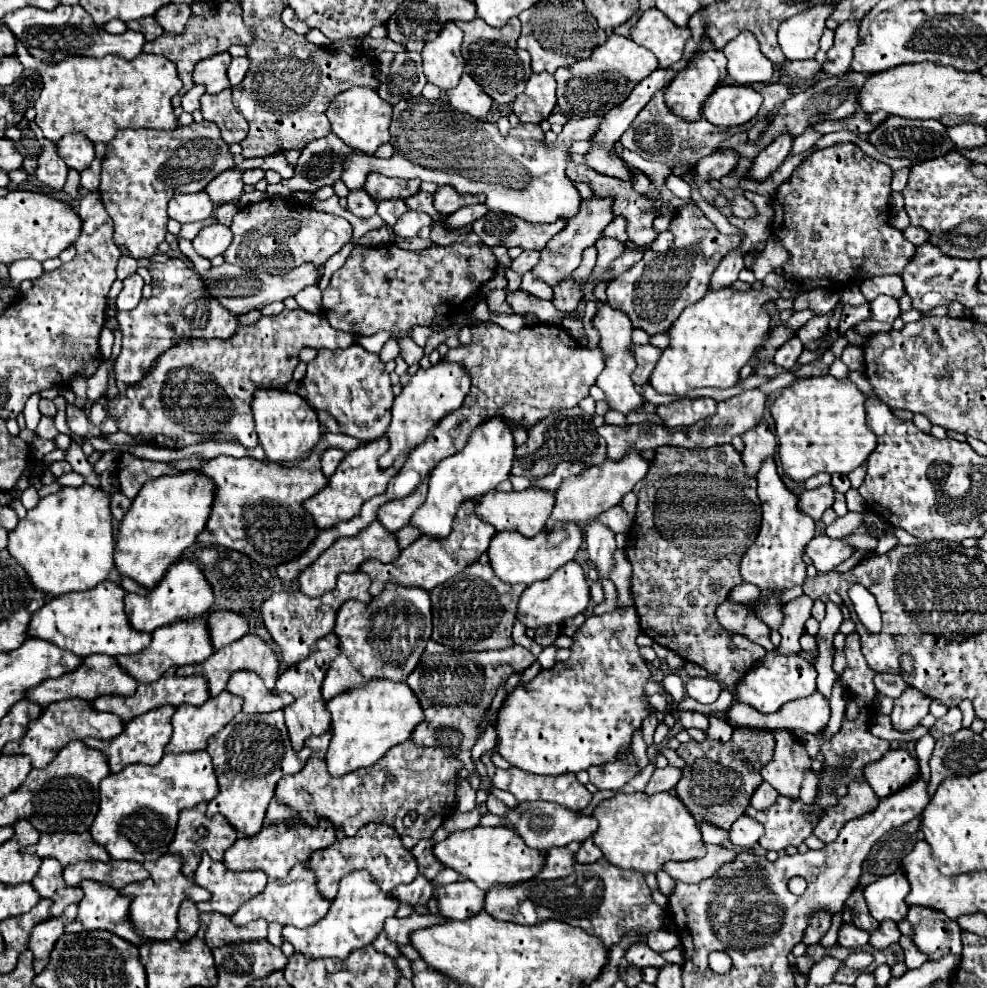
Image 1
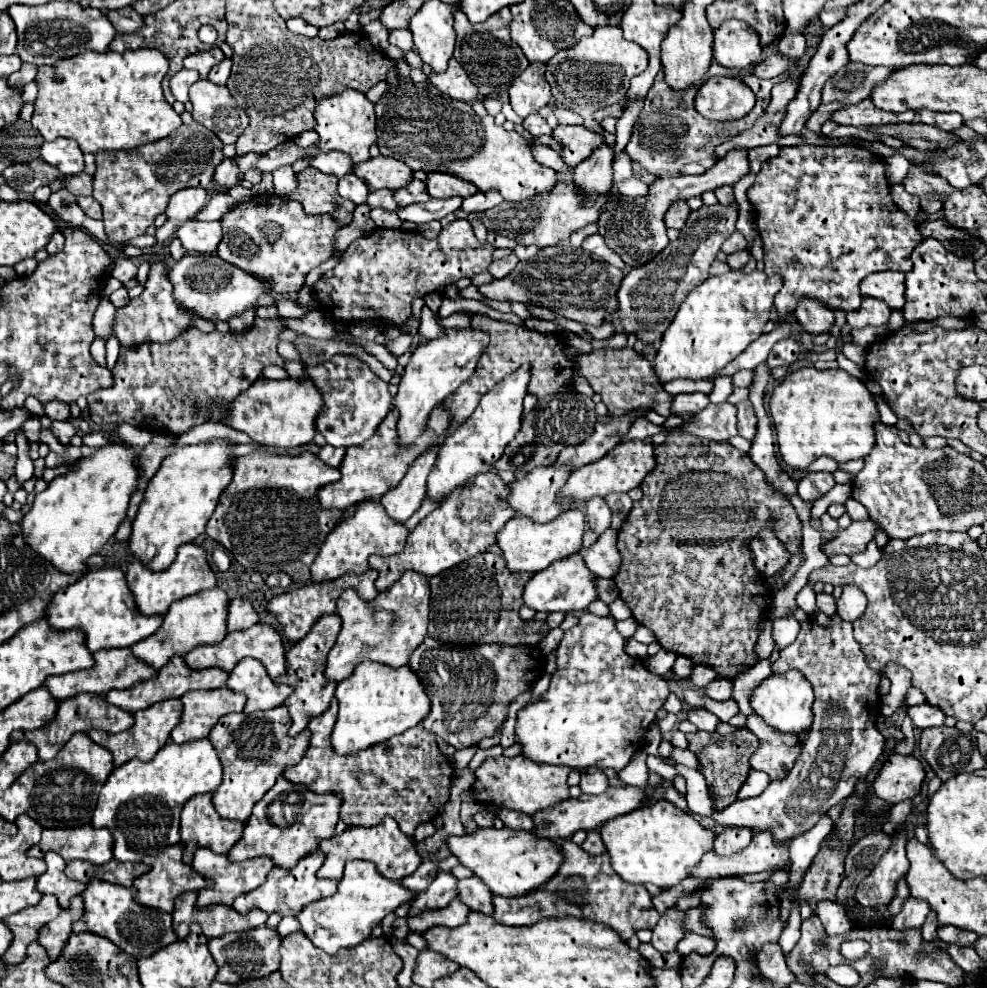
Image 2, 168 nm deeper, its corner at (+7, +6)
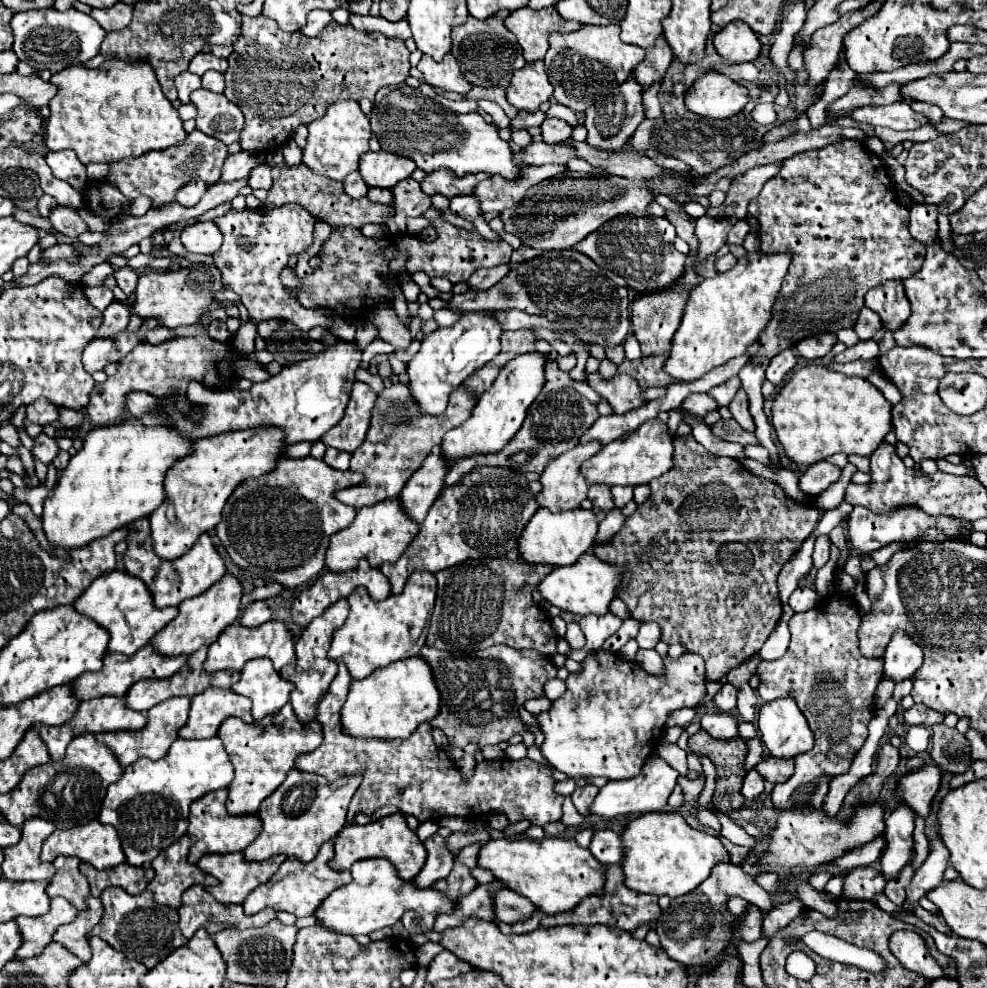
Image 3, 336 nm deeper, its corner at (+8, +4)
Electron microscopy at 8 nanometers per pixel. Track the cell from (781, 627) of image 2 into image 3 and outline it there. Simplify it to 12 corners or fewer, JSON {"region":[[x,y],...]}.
{"region":[[781,620],[757,656],[777,660],[787,652],[789,626]]}

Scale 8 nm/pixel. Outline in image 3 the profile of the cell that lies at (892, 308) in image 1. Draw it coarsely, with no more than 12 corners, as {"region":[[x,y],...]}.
{"region":[[861,308],[853,330],[871,340],[883,328],[873,310]]}

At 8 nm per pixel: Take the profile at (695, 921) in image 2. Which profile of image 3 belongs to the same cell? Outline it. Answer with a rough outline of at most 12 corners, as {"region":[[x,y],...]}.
{"region":[[749,906],[735,932],[755,942],[761,932],[761,910]]}

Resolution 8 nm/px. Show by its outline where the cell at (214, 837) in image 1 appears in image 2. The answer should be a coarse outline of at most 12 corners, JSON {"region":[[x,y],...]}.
{"region":[[212,794],[182,808],[182,862],[194,846],[226,854],[242,836],[242,822],[224,820]]}

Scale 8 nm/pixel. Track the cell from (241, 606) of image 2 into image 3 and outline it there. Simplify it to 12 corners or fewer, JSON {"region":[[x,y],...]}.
{"region":[[253,602],[243,612],[243,626],[271,620],[267,602]]}

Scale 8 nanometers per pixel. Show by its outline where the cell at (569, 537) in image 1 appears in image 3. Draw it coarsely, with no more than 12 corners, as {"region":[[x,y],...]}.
{"region":[[539,508],[519,538],[529,564],[569,566],[595,546],[593,510]]}

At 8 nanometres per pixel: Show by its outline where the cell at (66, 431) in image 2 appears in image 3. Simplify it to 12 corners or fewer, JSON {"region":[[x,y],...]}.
{"region":[[47,434],[33,438],[33,458],[51,464],[59,452]]}

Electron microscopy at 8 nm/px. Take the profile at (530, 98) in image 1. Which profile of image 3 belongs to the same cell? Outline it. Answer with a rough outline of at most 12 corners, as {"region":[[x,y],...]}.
{"region":[[527,62],[507,88],[507,100],[535,112],[553,94],[543,62]]}

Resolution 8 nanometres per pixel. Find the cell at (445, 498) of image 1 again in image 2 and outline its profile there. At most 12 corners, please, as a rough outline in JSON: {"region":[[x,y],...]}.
{"region":[[528,364],[440,446],[426,496],[492,470],[520,430]]}

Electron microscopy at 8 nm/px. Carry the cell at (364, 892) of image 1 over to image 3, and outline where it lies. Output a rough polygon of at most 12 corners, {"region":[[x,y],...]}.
{"region":[[385,858],[359,860],[353,882],[313,914],[339,934],[371,934],[407,910],[453,912],[435,888],[397,876]]}

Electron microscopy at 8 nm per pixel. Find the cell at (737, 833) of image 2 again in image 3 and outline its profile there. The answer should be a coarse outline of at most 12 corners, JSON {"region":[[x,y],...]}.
{"region":[[731,862],[671,900],[655,926],[669,958],[709,966],[733,940],[733,896],[771,896]]}

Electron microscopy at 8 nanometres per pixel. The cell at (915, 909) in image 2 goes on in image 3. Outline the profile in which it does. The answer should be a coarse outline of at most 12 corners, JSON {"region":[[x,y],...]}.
{"region":[[937,836],[907,886],[903,908],[943,880],[949,850]]}

